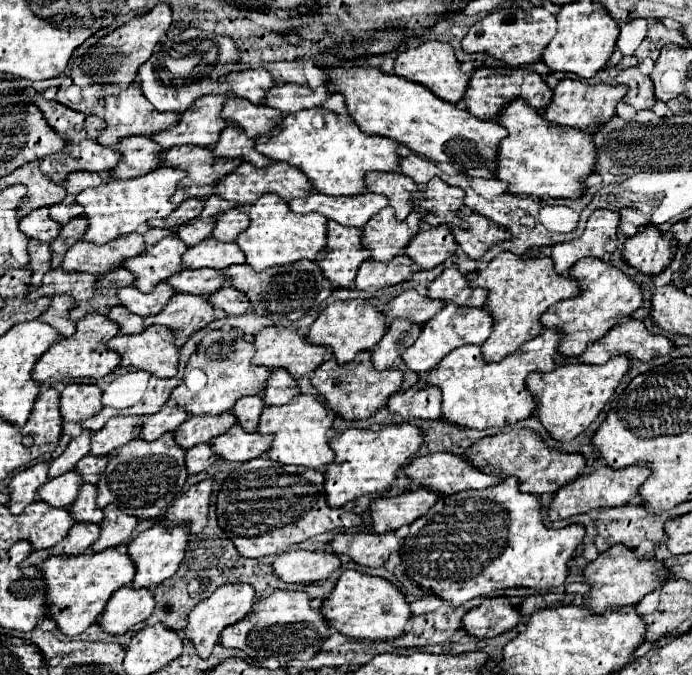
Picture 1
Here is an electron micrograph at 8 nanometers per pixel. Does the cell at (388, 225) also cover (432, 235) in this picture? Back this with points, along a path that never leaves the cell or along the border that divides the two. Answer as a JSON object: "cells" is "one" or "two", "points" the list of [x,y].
{"cells":"two","points":[[402,255],[403,248],[407,247],[407,244],[411,241],[411,238],[413,238],[413,236],[415,236],[415,234],[419,232],[422,226]]}

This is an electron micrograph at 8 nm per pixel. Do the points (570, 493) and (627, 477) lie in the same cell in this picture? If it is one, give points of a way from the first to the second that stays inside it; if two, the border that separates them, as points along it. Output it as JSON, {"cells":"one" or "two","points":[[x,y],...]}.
{"cells":"one","points":[[571,493],[604,486]]}

